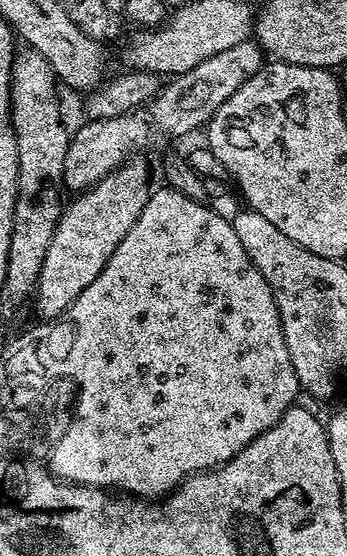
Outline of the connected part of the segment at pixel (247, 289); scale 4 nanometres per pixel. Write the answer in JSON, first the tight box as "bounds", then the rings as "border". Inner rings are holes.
{"bounds":[29,188,301,500],"border":[[[160,188],[160,189],[161,189],[161,190],[157,190],[157,189],[154,189],[154,190],[153,190],[153,191],[152,191],[152,193],[150,193],[150,196],[149,196],[149,199],[148,199],[148,200],[147,200],[147,202],[146,202],[146,206],[145,206],[145,207],[144,207],[144,208],[143,208],[143,210],[142,210],[142,214],[141,214],[141,215],[140,215],[140,216],[138,216],[138,219],[137,219],[137,220],[135,220],[135,224],[134,224],[134,226],[133,226],[133,227],[132,227],[132,228],[131,228],[131,230],[130,230],[130,231],[129,231],[129,232],[127,232],[127,234],[126,234],[126,235],[125,235],[125,236],[123,236],[123,240],[122,240],[122,241],[121,241],[121,242],[120,242],[120,243],[119,243],[119,244],[118,244],[118,246],[117,246],[117,247],[116,247],[116,248],[115,248],[115,250],[114,250],[114,252],[113,252],[113,255],[111,255],[111,257],[110,257],[110,259],[109,259],[109,260],[107,260],[107,262],[106,262],[106,266],[105,266],[105,267],[104,267],[104,268],[103,268],[103,269],[102,269],[102,271],[101,271],[101,272],[99,272],[99,274],[98,274],[98,276],[96,276],[96,277],[95,277],[95,280],[92,280],[92,281],[91,281],[91,284],[88,284],[88,286],[87,286],[87,288],[85,288],[85,289],[83,289],[83,292],[80,292],[80,293],[79,293],[79,296],[78,296],[78,298],[77,298],[77,299],[76,299],[76,300],[75,300],[75,301],[74,301],[74,302],[73,302],[73,303],[72,303],[72,304],[71,304],[71,305],[70,305],[70,306],[69,306],[69,307],[67,307],[67,309],[66,309],[66,310],[65,310],[65,313],[64,313],[64,314],[62,314],[62,315],[61,315],[61,316],[60,316],[60,317],[58,317],[58,318],[55,318],[55,319],[52,319],[52,321],[50,321],[50,322],[49,322],[49,323],[48,323],[48,324],[43,324],[43,325],[47,325],[47,326],[42,326],[42,325],[41,325],[41,324],[37,324],[37,325],[34,325],[34,326],[33,326],[33,328],[34,328],[34,330],[35,330],[35,332],[34,332],[34,334],[30,334],[30,332],[29,332],[29,338],[34,338],[34,339],[35,339],[35,341],[36,341],[36,342],[37,342],[37,343],[38,343],[38,344],[39,344],[39,352],[40,352],[40,353],[41,353],[41,359],[43,359],[43,361],[45,361],[45,366],[49,366],[49,370],[50,370],[50,371],[58,371],[58,372],[59,372],[59,374],[60,374],[60,376],[61,376],[61,378],[62,378],[62,379],[63,379],[63,380],[70,380],[70,381],[71,381],[71,382],[72,382],[72,383],[73,383],[73,384],[74,384],[74,385],[75,385],[75,405],[74,405],[74,406],[73,406],[73,407],[72,407],[72,410],[71,410],[71,416],[72,416],[72,414],[73,414],[73,419],[71,419],[71,420],[70,420],[70,422],[69,422],[69,426],[68,426],[68,422],[67,422],[67,425],[66,425],[66,426],[65,426],[65,427],[64,427],[64,429],[62,429],[62,431],[61,431],[61,436],[60,436],[60,438],[58,438],[58,439],[57,439],[57,441],[56,441],[56,443],[55,443],[55,445],[54,445],[54,446],[53,446],[53,447],[52,447],[52,450],[53,450],[53,449],[54,449],[54,450],[53,450],[53,455],[51,455],[51,456],[50,456],[50,458],[49,458],[49,459],[47,459],[47,465],[48,465],[48,467],[49,467],[49,469],[50,469],[50,471],[52,471],[52,473],[53,473],[53,474],[54,474],[54,475],[56,475],[56,477],[58,477],[58,478],[60,478],[60,479],[61,479],[61,481],[62,481],[62,482],[67,482],[67,483],[70,483],[70,484],[76,484],[76,485],[79,485],[79,486],[100,486],[100,487],[101,487],[101,489],[102,489],[102,490],[108,490],[108,491],[110,491],[110,492],[124,492],[124,493],[126,493],[126,494],[128,494],[128,495],[130,495],[130,496],[136,496],[136,497],[139,497],[139,498],[143,498],[143,499],[146,499],[146,500],[160,500],[160,499],[162,499],[162,498],[164,498],[164,497],[165,497],[165,495],[167,495],[167,494],[169,494],[169,493],[170,493],[170,492],[171,492],[171,491],[172,491],[172,490],[173,490],[173,489],[174,489],[174,488],[175,488],[175,487],[177,487],[177,486],[178,486],[178,485],[179,485],[179,484],[180,484],[180,482],[181,482],[181,481],[183,481],[183,480],[184,480],[184,479],[185,479],[185,477],[187,477],[187,476],[188,476],[188,475],[190,475],[190,474],[199,474],[199,473],[201,473],[201,471],[203,471],[203,470],[212,470],[212,469],[213,469],[213,467],[214,467],[214,466],[221,466],[221,465],[223,465],[223,463],[224,463],[224,462],[229,462],[229,461],[230,461],[230,460],[232,460],[232,459],[233,459],[233,457],[235,457],[235,455],[236,455],[236,454],[237,454],[237,453],[239,453],[239,451],[241,451],[241,450],[242,450],[242,449],[243,449],[243,448],[247,448],[247,444],[251,444],[251,440],[255,440],[255,436],[259,436],[259,435],[260,435],[260,434],[262,434],[262,433],[263,433],[263,432],[267,432],[267,428],[271,428],[271,427],[272,427],[272,426],[274,426],[274,424],[276,424],[276,422],[277,422],[277,421],[279,421],[279,419],[281,419],[281,417],[282,417],[282,416],[283,416],[283,412],[287,412],[287,411],[288,411],[288,410],[289,410],[289,408],[290,408],[290,406],[292,406],[292,405],[294,405],[294,403],[296,403],[296,402],[297,402],[297,401],[298,401],[298,398],[297,398],[297,394],[298,394],[298,395],[299,395],[299,391],[300,391],[300,390],[301,390],[301,385],[300,385],[300,384],[299,384],[299,380],[298,380],[298,379],[297,379],[297,377],[296,377],[296,376],[295,376],[295,368],[291,368],[291,356],[290,356],[290,355],[289,355],[289,353],[288,353],[288,352],[287,352],[287,342],[286,342],[286,341],[285,341],[285,340],[283,340],[283,328],[282,328],[282,327],[281,327],[281,316],[282,316],[282,311],[281,311],[281,310],[280,310],[280,309],[279,309],[279,303],[278,303],[278,300],[277,300],[277,297],[276,297],[276,296],[274,296],[274,294],[273,294],[273,290],[272,290],[272,288],[270,288],[270,287],[269,287],[269,282],[268,282],[268,280],[266,280],[266,278],[264,278],[264,276],[263,276],[263,275],[261,275],[261,273],[260,273],[260,272],[259,272],[259,268],[255,268],[255,264],[251,264],[251,260],[250,260],[250,259],[249,259],[249,257],[248,257],[248,256],[247,256],[247,252],[243,252],[243,244],[239,244],[239,236],[235,236],[235,228],[234,228],[234,227],[233,227],[233,223],[232,223],[232,221],[230,221],[230,219],[229,219],[229,218],[228,218],[228,217],[226,217],[226,218],[224,218],[224,216],[223,216],[223,215],[221,215],[221,214],[216,214],[216,212],[215,212],[215,211],[213,211],[213,210],[212,210],[212,208],[211,208],[211,207],[213,207],[213,206],[212,206],[212,205],[209,205],[209,204],[206,204],[206,203],[205,203],[205,202],[196,202],[196,201],[195,201],[195,200],[191,200],[191,199],[190,199],[190,198],[188,198],[188,197],[187,197],[187,196],[185,196],[185,195],[184,195],[184,194],[183,194],[183,192],[179,192],[179,191],[178,191],[178,190],[170,190],[170,189],[168,189],[168,188]]]}

